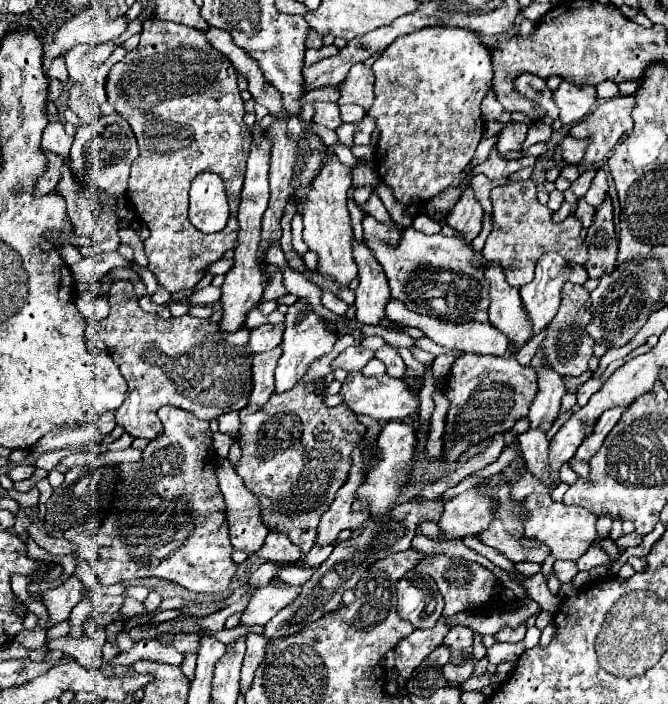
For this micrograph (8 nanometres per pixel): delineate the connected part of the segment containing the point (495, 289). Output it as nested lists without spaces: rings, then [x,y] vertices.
[[[496,260],[486,262],[484,278],[490,282],[490,322],[516,346],[524,344],[530,338],[532,330],[528,324],[528,314],[522,310],[518,290],[506,282],[504,268]]]

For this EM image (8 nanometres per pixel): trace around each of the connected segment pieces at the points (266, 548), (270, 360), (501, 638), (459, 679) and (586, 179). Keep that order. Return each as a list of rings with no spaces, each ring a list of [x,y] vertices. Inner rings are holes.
[[[270,532],[264,546],[256,554],[270,562],[296,562],[302,556],[300,548],[294,546],[282,532]]]
[[[276,346],[274,350],[252,356],[254,390],[250,396],[250,404],[256,404],[258,408],[262,408],[262,404],[266,404],[268,398],[274,394],[274,370],[276,370],[280,356],[282,356],[280,346]]]
[[[520,624],[518,628],[506,626],[500,632],[496,632],[494,638],[496,638],[496,642],[520,642],[524,638],[524,632],[526,632],[526,624]]]
[[[471,655],[470,657],[466,656],[460,666],[453,666],[451,663],[445,665],[442,669],[442,675],[448,683],[447,686],[458,685],[470,678],[477,663],[474,660],[473,655]]]
[[[590,170],[590,172],[584,172],[570,188],[572,188],[572,192],[578,196],[578,198],[584,198],[586,196],[586,192],[588,192],[588,188],[590,188],[590,184],[592,184],[592,180],[594,180],[594,174],[596,174],[596,170]]]

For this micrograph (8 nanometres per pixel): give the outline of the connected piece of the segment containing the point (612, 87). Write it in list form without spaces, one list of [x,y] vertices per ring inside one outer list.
[[[604,82],[604,84],[598,84],[596,90],[598,90],[598,100],[608,100],[612,96],[618,96],[618,86],[616,84]]]

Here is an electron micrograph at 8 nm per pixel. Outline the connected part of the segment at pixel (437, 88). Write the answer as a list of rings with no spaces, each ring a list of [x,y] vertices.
[[[428,26],[408,36],[400,36],[396,42],[392,42],[374,62],[372,70],[376,82],[374,104],[368,116],[374,116],[380,128],[380,140],[374,146],[374,162],[378,174],[388,186],[392,186],[398,202],[402,202],[404,206],[422,204],[446,190],[474,158],[484,130],[480,102],[484,100],[488,84],[494,76],[490,50],[472,30]]]

